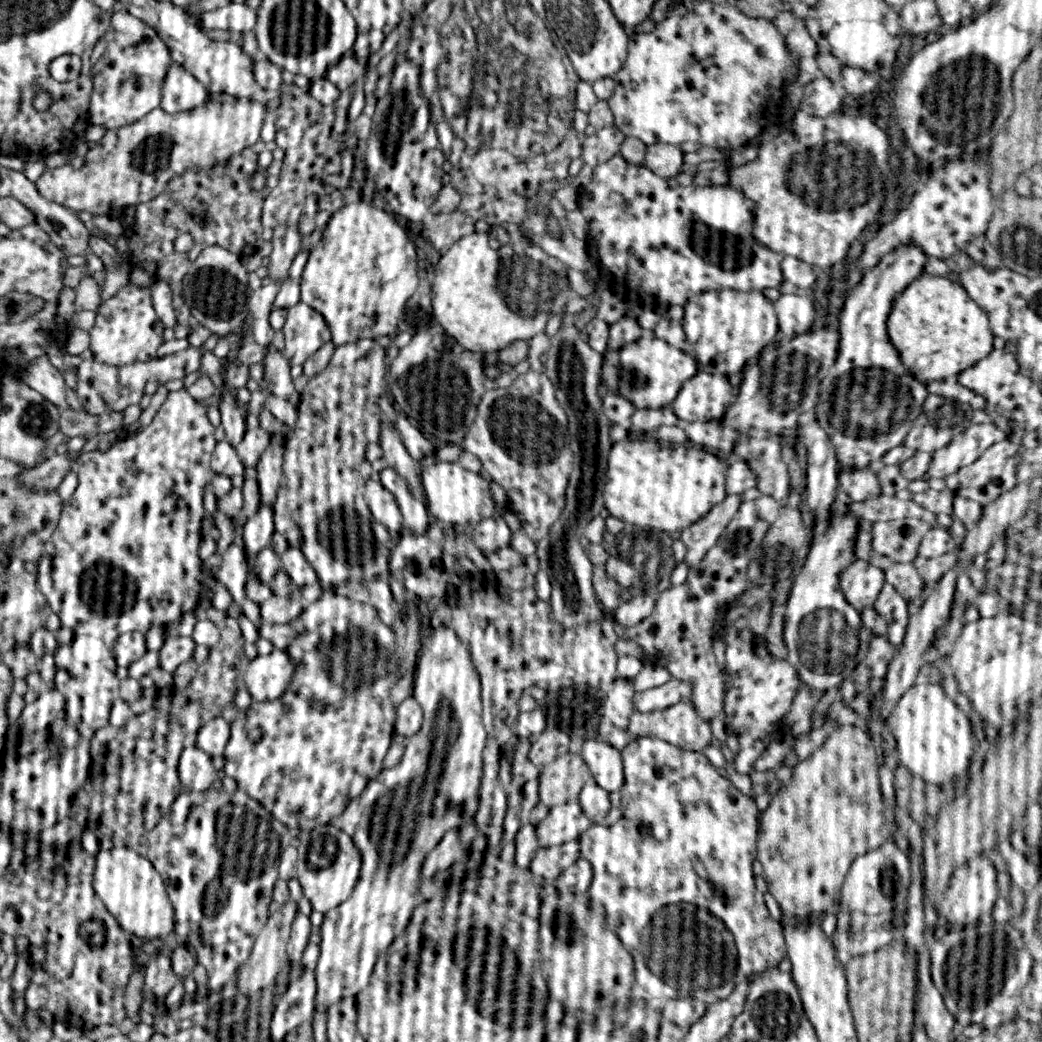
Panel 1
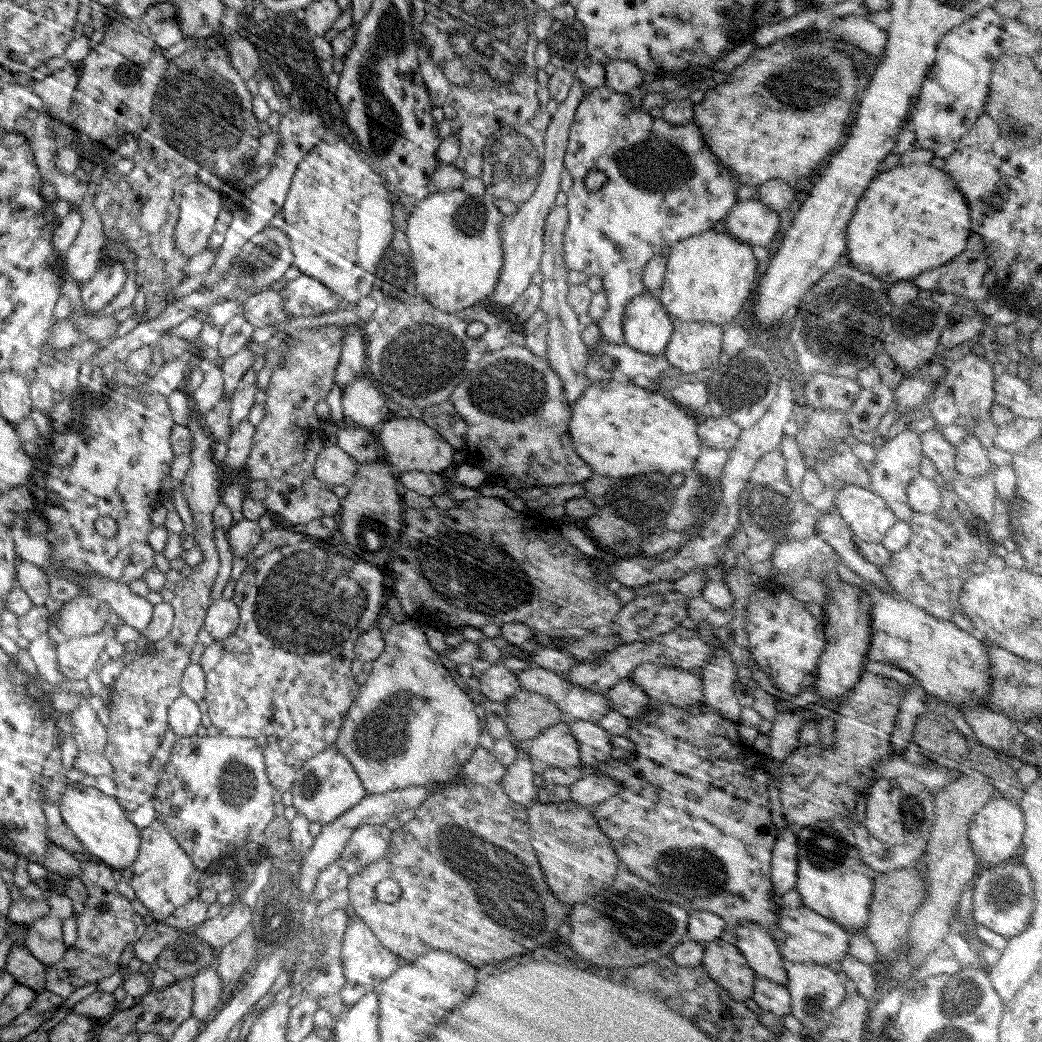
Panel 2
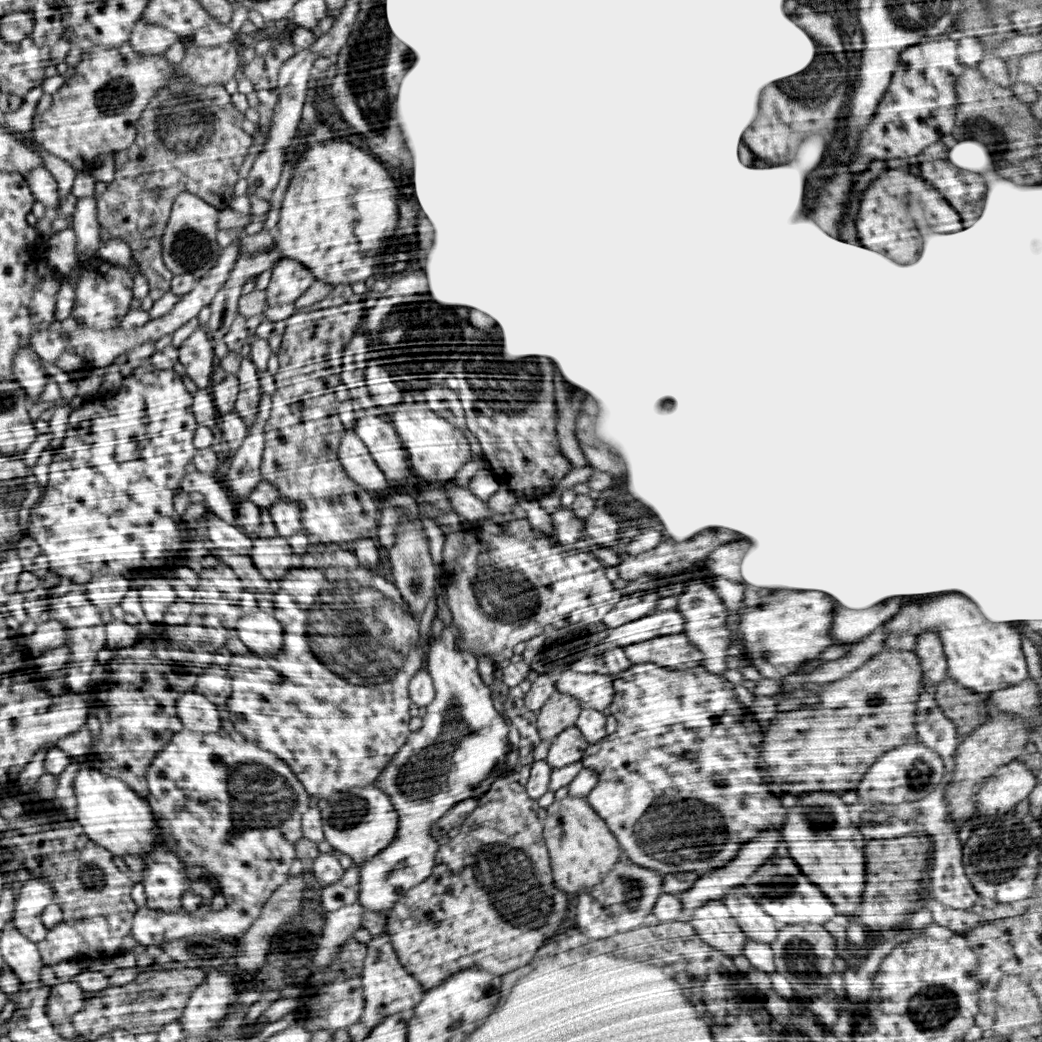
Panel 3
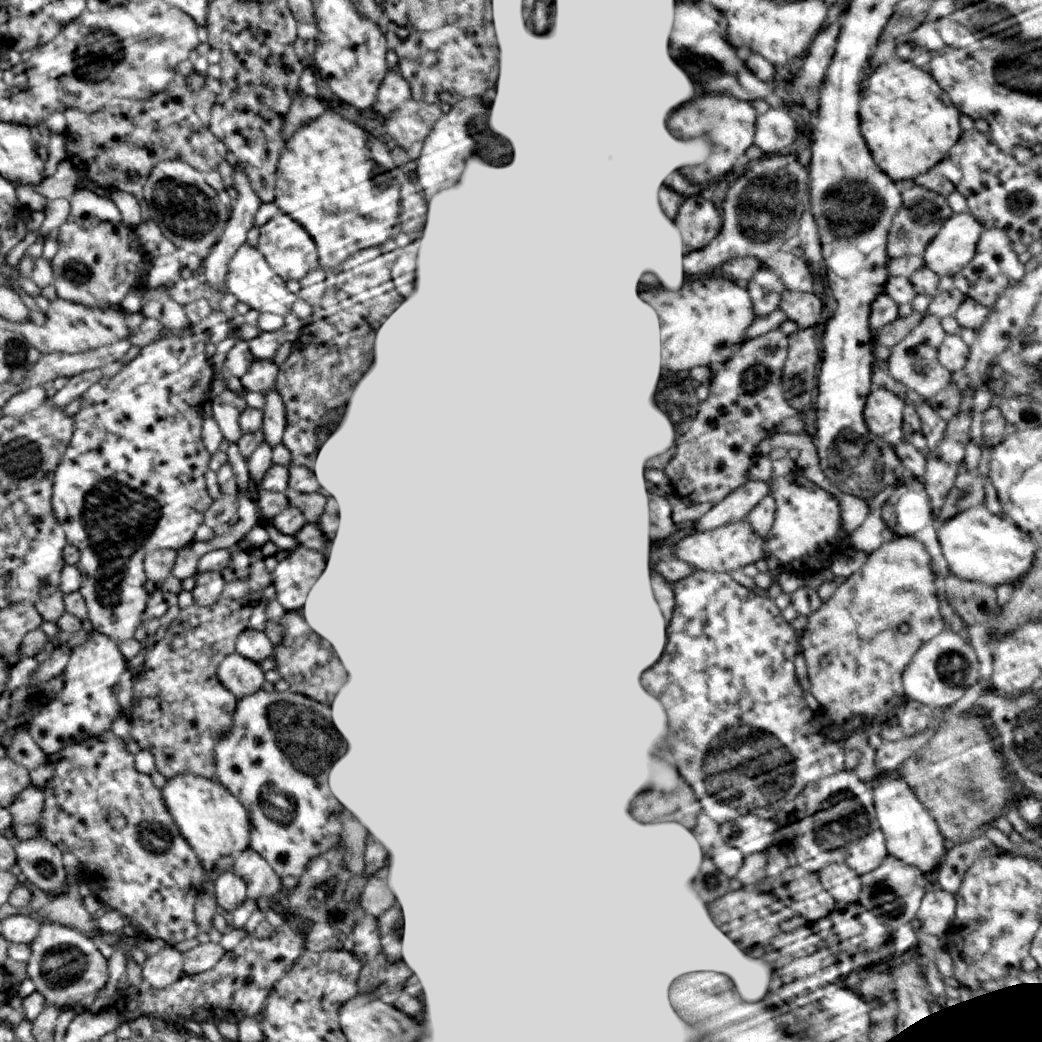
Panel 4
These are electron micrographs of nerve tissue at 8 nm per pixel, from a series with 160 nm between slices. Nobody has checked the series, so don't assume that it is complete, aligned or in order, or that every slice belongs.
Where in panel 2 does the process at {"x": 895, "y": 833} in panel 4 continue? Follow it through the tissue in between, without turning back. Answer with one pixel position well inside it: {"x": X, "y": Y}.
{"x": 833, "y": 880}

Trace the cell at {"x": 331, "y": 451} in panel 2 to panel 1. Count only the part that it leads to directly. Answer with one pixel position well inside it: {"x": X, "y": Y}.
{"x": 383, "y": 505}

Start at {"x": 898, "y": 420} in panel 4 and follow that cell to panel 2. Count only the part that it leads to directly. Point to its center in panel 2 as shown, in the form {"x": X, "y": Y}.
{"x": 867, "y": 515}

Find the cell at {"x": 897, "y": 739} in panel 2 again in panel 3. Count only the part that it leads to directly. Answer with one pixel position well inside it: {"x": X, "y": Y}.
{"x": 929, "y": 648}

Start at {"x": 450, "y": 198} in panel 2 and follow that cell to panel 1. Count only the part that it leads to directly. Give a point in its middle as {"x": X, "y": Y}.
{"x": 483, "y": 301}

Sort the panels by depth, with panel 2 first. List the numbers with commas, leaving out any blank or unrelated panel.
2, 3, 1, 4

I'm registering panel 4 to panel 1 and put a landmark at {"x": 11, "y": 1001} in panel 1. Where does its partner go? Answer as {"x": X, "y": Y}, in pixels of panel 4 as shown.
{"x": 85, "y": 927}

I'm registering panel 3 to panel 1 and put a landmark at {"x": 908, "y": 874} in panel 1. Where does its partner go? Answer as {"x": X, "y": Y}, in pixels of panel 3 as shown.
{"x": 945, "y": 771}

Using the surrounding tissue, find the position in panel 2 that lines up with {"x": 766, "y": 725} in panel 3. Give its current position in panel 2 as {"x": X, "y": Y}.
{"x": 776, "y": 765}

